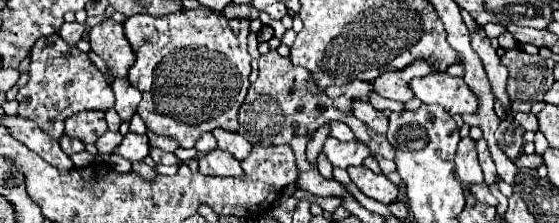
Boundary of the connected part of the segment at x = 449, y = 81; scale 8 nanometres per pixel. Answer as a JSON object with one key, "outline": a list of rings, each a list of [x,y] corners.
{"outline":[[[431,72],[429,76],[409,82],[413,94],[425,104],[439,104],[447,114],[475,114],[477,98],[463,78]]]}

